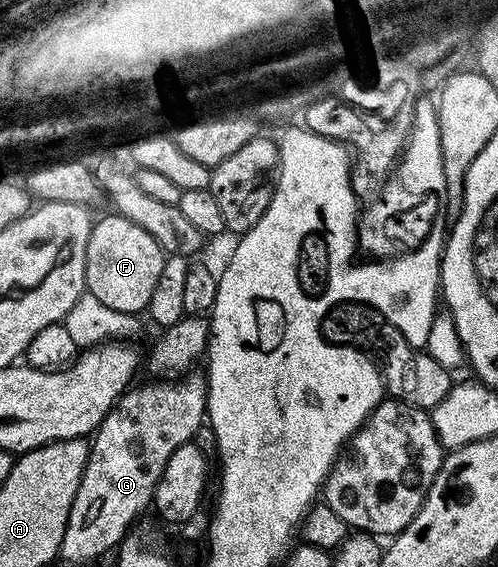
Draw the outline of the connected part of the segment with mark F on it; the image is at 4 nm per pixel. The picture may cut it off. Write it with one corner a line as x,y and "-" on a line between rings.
110,213
107,219
93,224
88,237
88,253
86,254
86,291
94,294
111,309
120,313
138,315
145,312
150,305
152,289
156,289
156,281
160,281
160,269
164,269
166,255
140,229
140,225
132,225
123,215

